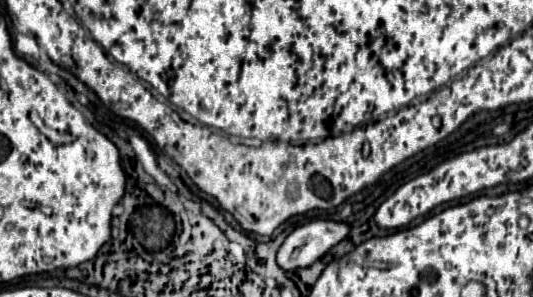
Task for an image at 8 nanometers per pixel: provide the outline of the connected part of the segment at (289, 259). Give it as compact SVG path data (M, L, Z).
M313 220L295 228L277 252L277 264L283 270L307 268L323 258L335 244L347 236L347 224L333 220Z

